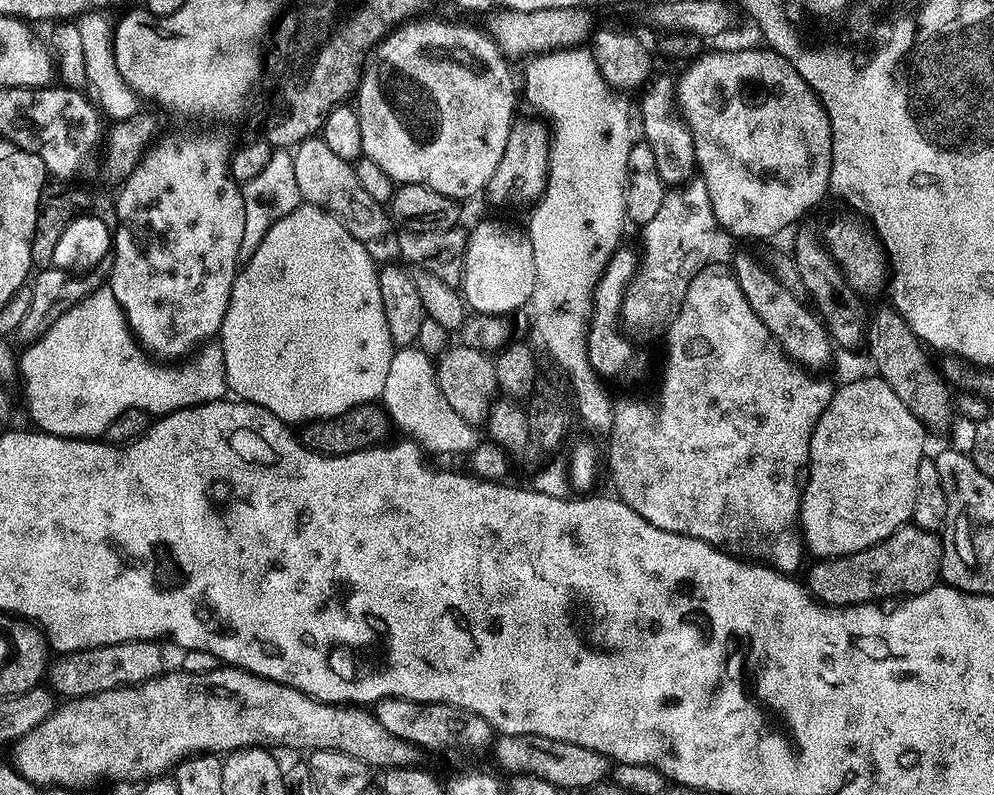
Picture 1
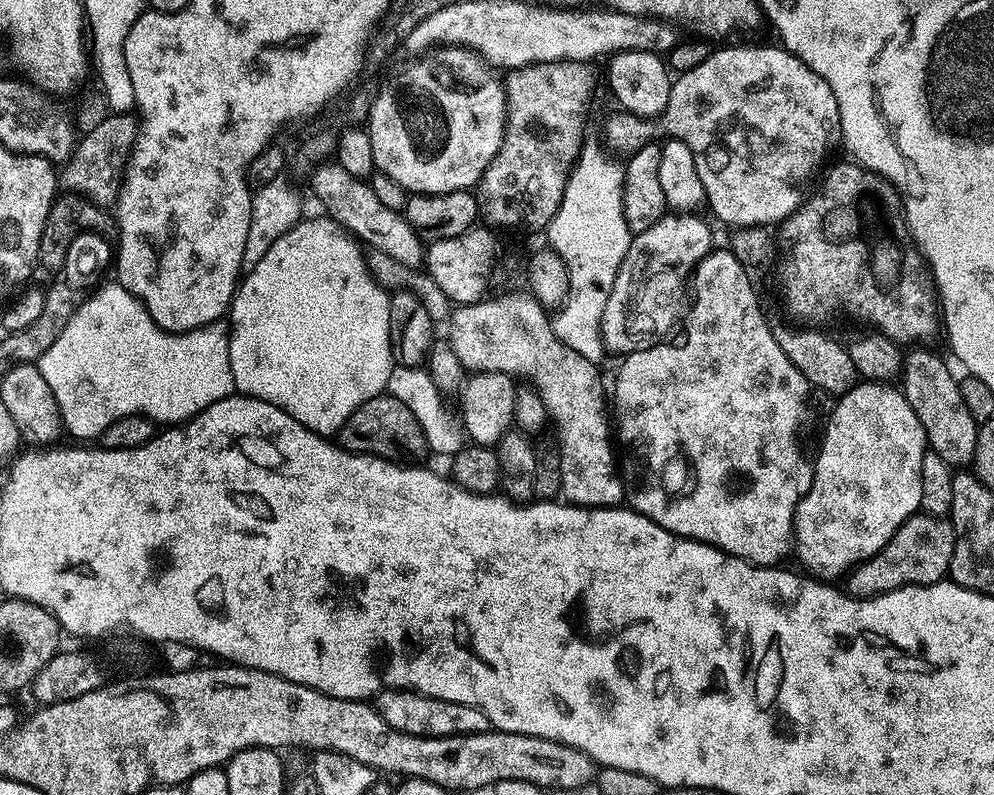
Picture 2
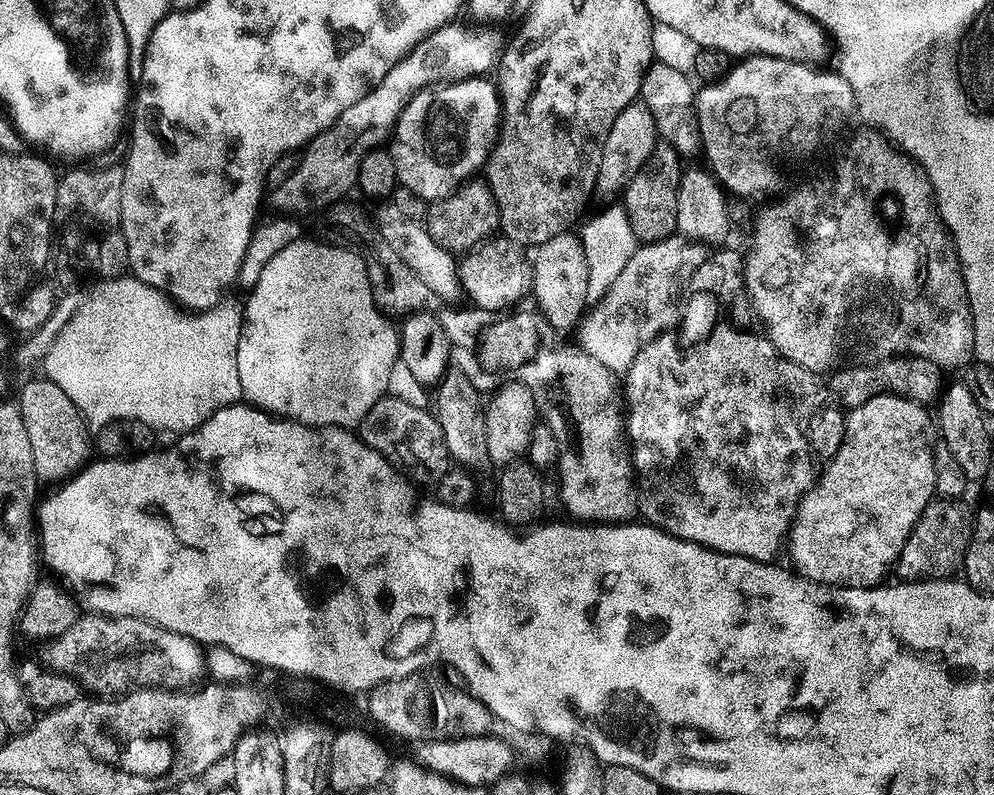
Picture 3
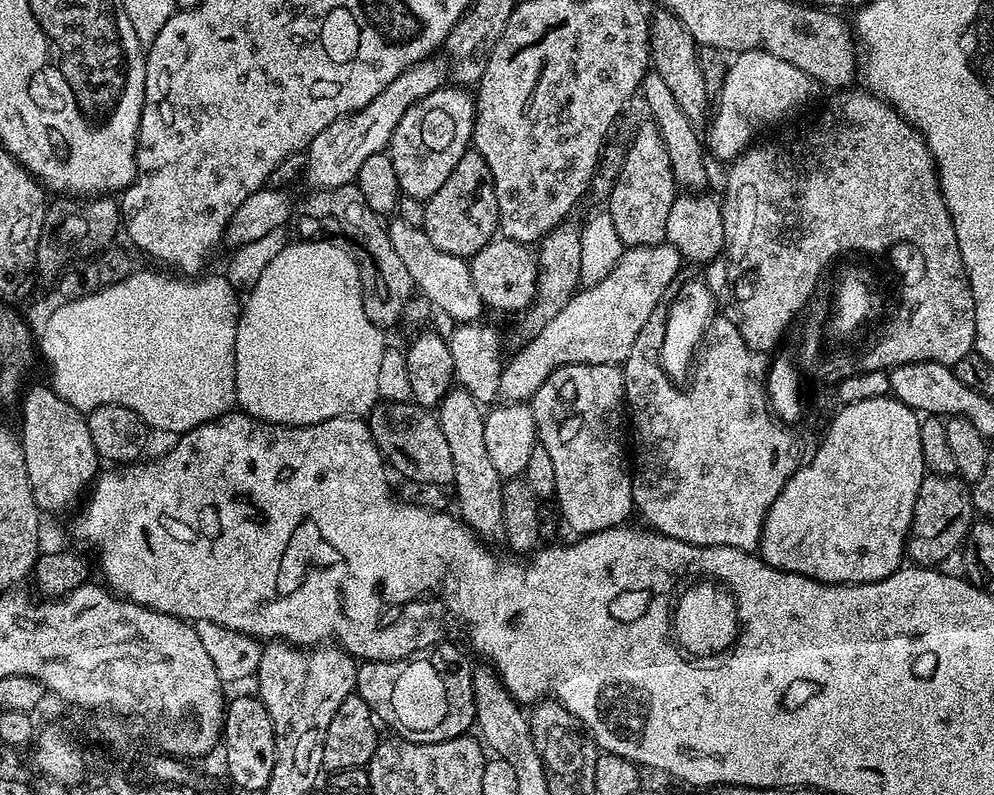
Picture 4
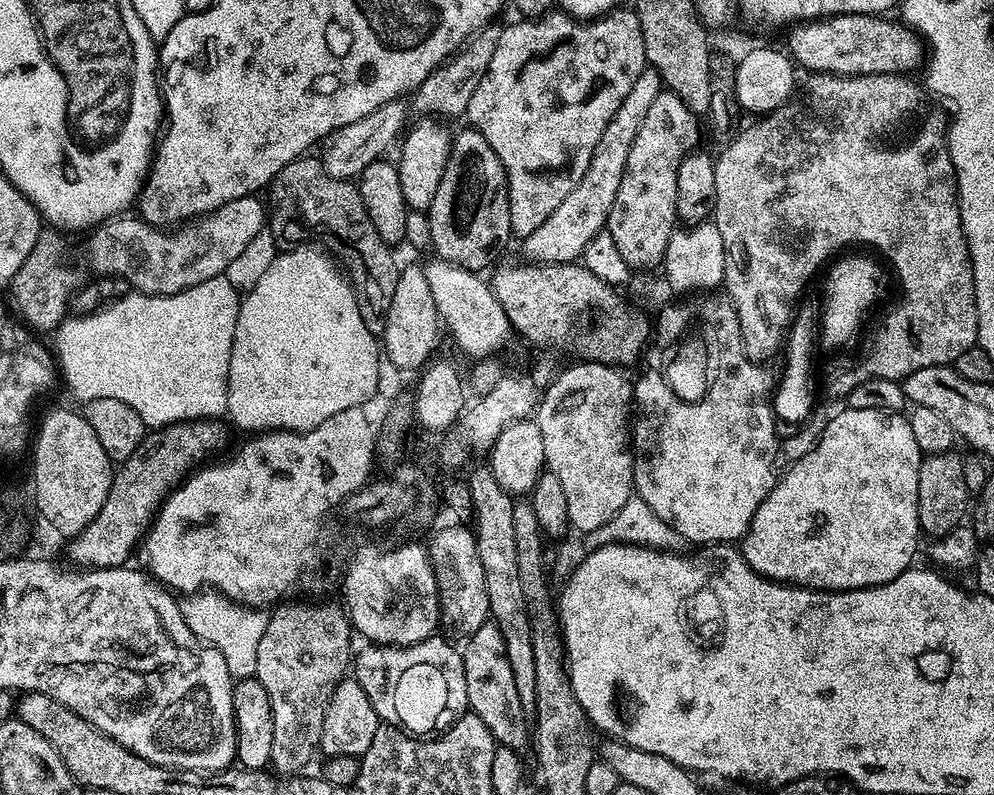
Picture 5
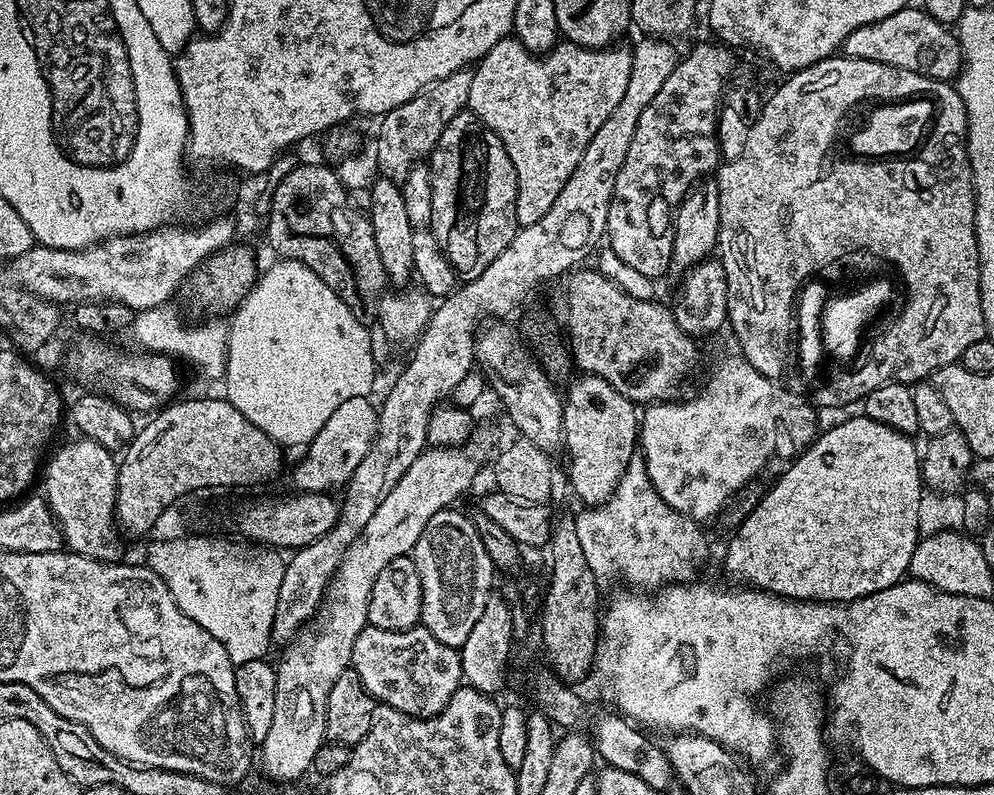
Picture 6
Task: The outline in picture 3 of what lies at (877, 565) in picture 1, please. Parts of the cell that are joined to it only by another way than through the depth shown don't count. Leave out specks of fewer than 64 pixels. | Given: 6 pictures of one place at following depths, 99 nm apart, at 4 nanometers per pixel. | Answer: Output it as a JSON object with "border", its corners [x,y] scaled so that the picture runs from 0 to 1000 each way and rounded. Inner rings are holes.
{"border":[[[942,626],[928,642],[899,704],[899,717],[906,731],[949,730],[967,713],[972,688],[972,654],[970,659],[970,649],[962,638],[961,633]]]}

